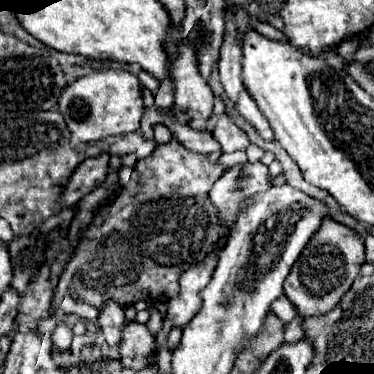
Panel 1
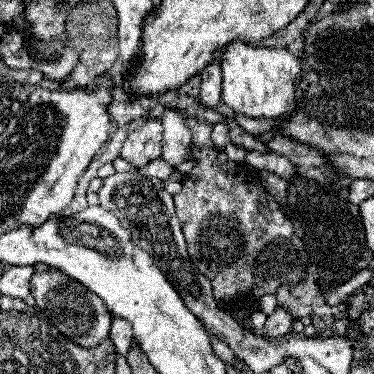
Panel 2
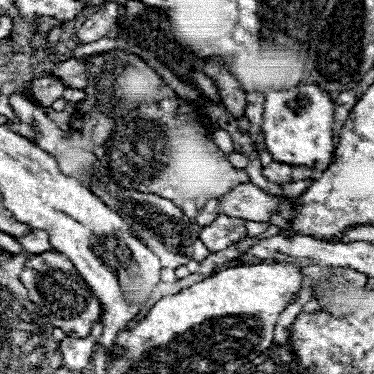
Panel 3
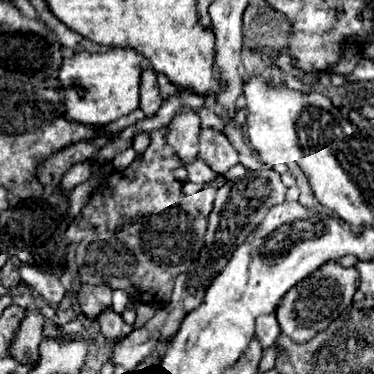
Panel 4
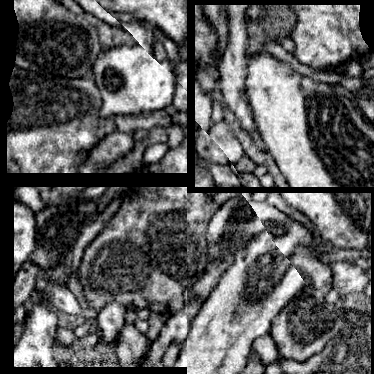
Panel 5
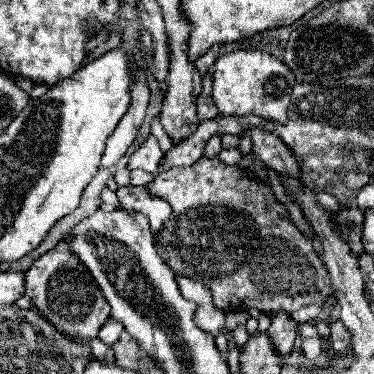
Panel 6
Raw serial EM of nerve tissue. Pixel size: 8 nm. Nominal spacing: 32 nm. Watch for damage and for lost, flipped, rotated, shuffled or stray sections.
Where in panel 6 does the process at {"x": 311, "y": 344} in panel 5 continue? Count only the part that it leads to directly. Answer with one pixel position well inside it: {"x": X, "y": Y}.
{"x": 61, "y": 289}

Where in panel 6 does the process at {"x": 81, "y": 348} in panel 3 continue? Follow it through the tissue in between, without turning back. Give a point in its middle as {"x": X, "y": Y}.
{"x": 5, "y": 288}

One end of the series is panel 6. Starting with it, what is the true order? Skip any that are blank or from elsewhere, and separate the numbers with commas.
6, 1, 5, 3, 4, 2

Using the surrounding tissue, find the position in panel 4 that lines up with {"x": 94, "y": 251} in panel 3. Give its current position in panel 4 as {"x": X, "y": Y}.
{"x": 273, "y": 269}

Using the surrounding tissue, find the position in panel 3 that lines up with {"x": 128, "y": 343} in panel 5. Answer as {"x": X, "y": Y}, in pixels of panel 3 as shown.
{"x": 42, "y": 91}

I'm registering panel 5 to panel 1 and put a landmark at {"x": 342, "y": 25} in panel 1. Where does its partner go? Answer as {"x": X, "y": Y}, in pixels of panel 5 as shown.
{"x": 347, "y": 50}

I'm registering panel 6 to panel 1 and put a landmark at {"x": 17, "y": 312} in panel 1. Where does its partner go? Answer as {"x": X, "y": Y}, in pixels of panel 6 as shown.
{"x": 361, "y": 279}

